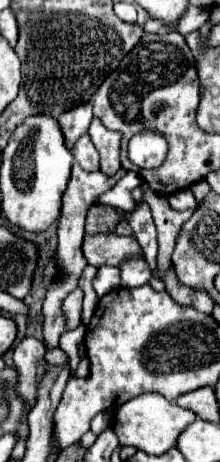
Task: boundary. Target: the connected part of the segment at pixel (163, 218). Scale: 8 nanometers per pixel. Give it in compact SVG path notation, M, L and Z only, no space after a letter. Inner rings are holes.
M142 183L140 185L142 193L144 193L144 201L150 205L152 209L152 217L154 217L154 223L158 227L158 245L160 245L160 253L158 253L158 267L168 267L170 263L170 255L174 251L174 245L176 245L176 237L182 229L182 225L190 219L192 211L174 211L166 197L160 197L156 193L152 193L148 189L148 185Z

